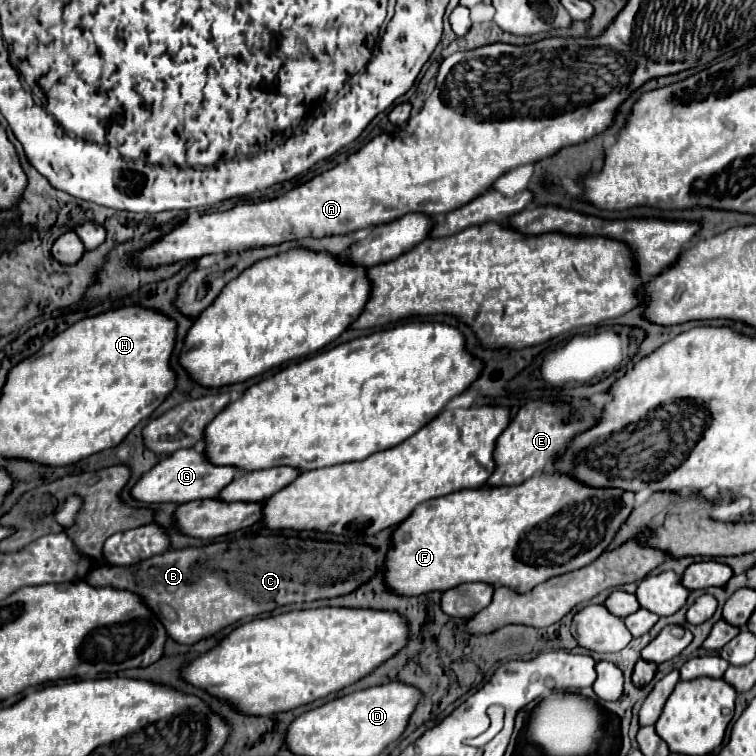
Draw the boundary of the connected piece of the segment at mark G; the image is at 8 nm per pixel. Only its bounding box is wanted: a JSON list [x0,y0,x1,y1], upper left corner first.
[132,449,238,503]

